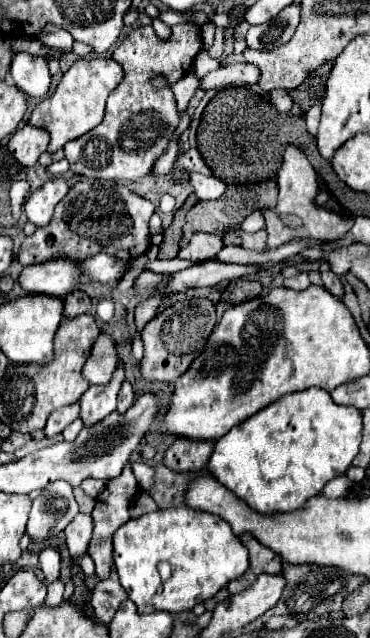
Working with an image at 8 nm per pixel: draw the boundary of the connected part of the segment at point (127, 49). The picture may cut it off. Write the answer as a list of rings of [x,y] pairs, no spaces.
[[[178,24],[170,40],[160,40],[152,26],[134,28],[112,58],[124,68],[122,84],[110,94],[104,120],[88,134],[64,146],[70,170],[94,180],[140,180],[150,176],[156,156],[164,152],[178,126],[176,100],[168,88],[154,88],[152,80],[164,76],[168,84],[178,82],[192,66],[202,48],[202,34],[196,24]]]

